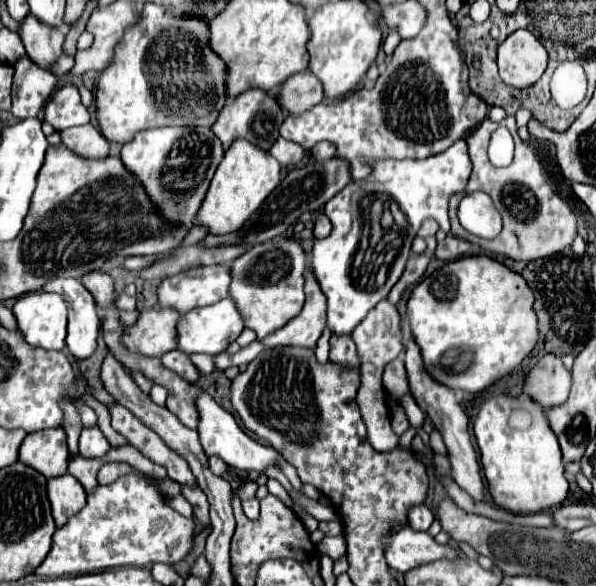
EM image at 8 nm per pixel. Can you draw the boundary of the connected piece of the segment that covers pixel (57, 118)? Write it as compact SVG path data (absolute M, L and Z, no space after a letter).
M71 84L61 86L43 108L43 120L49 122L57 132L89 122L89 112L81 104L79 90Z

